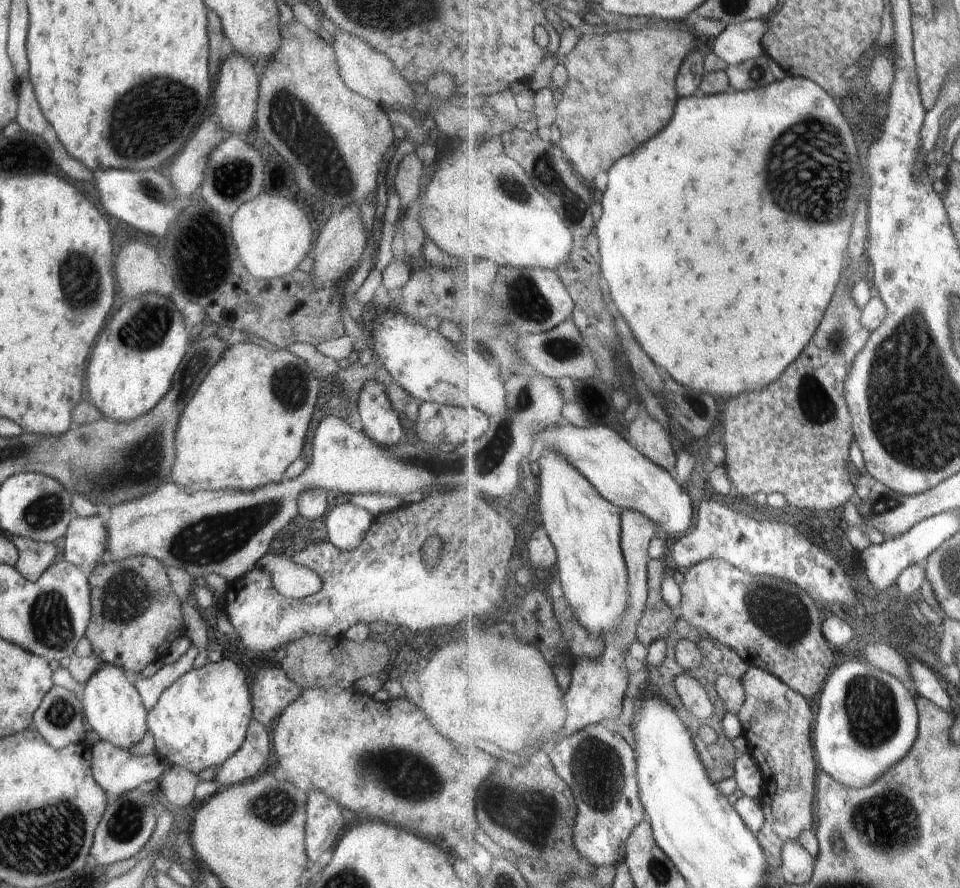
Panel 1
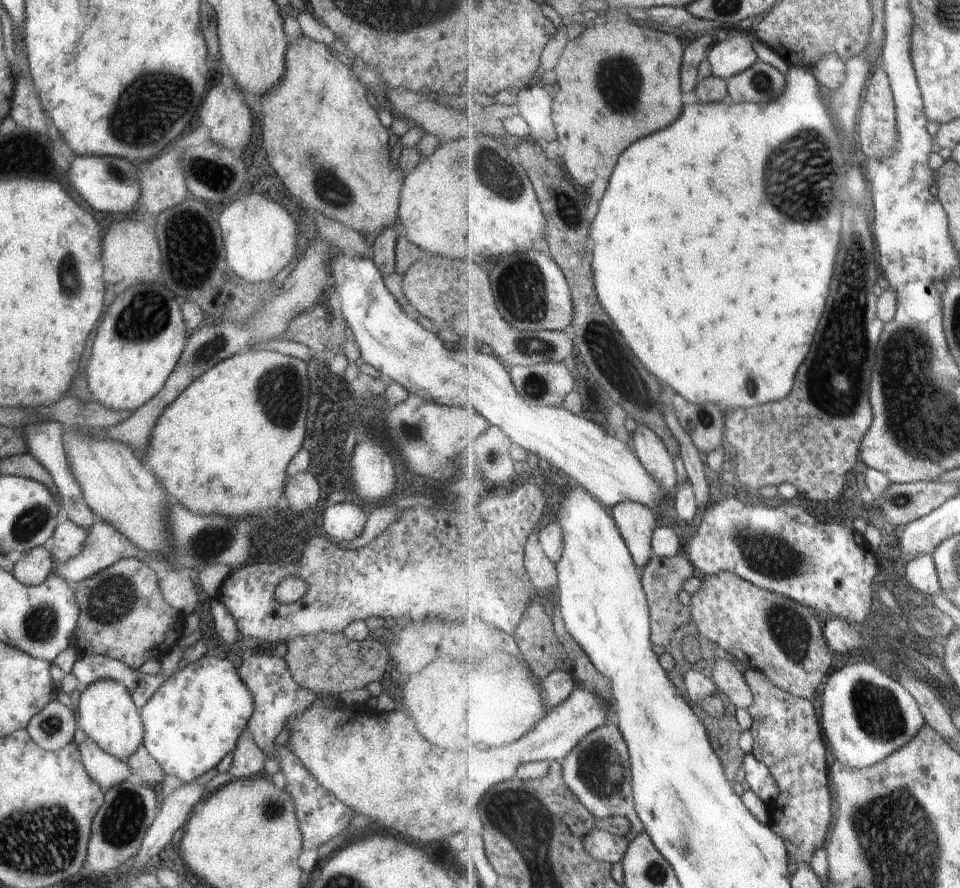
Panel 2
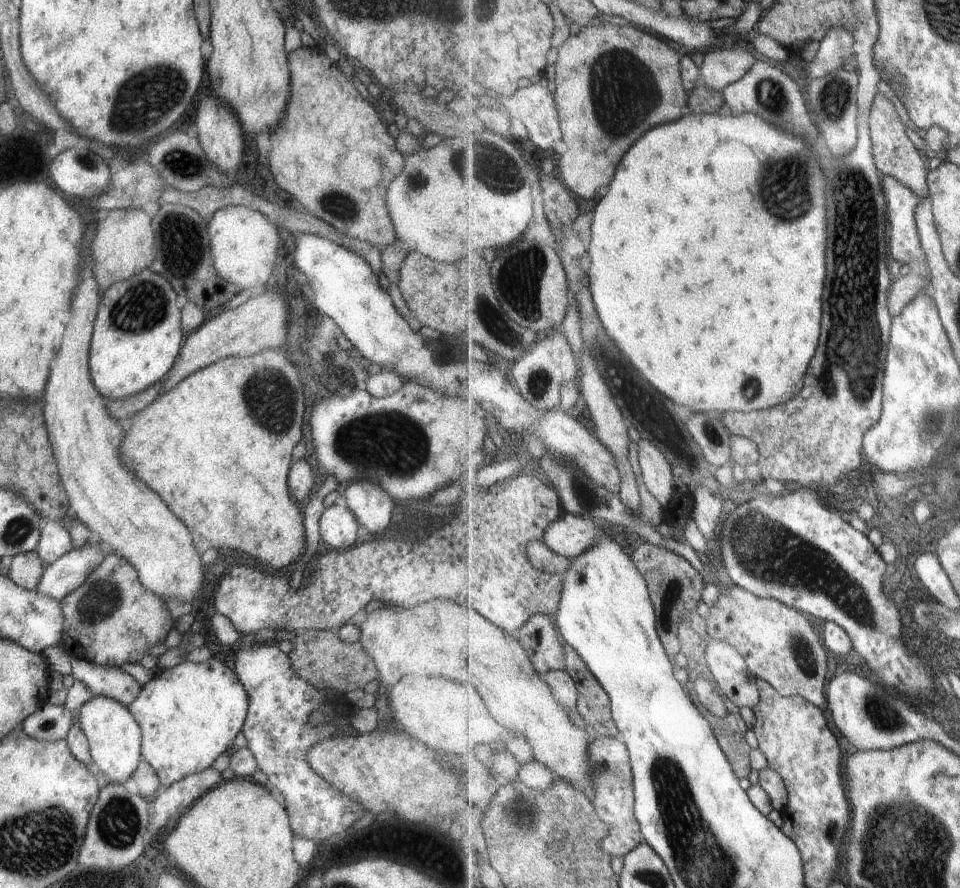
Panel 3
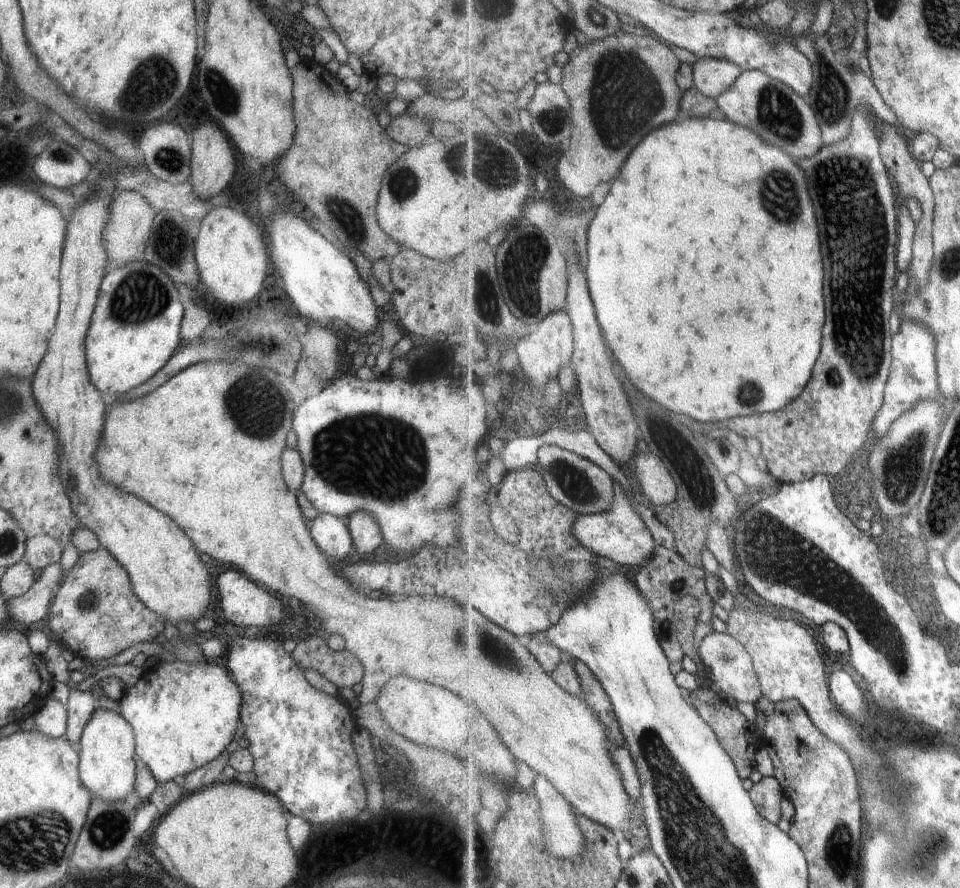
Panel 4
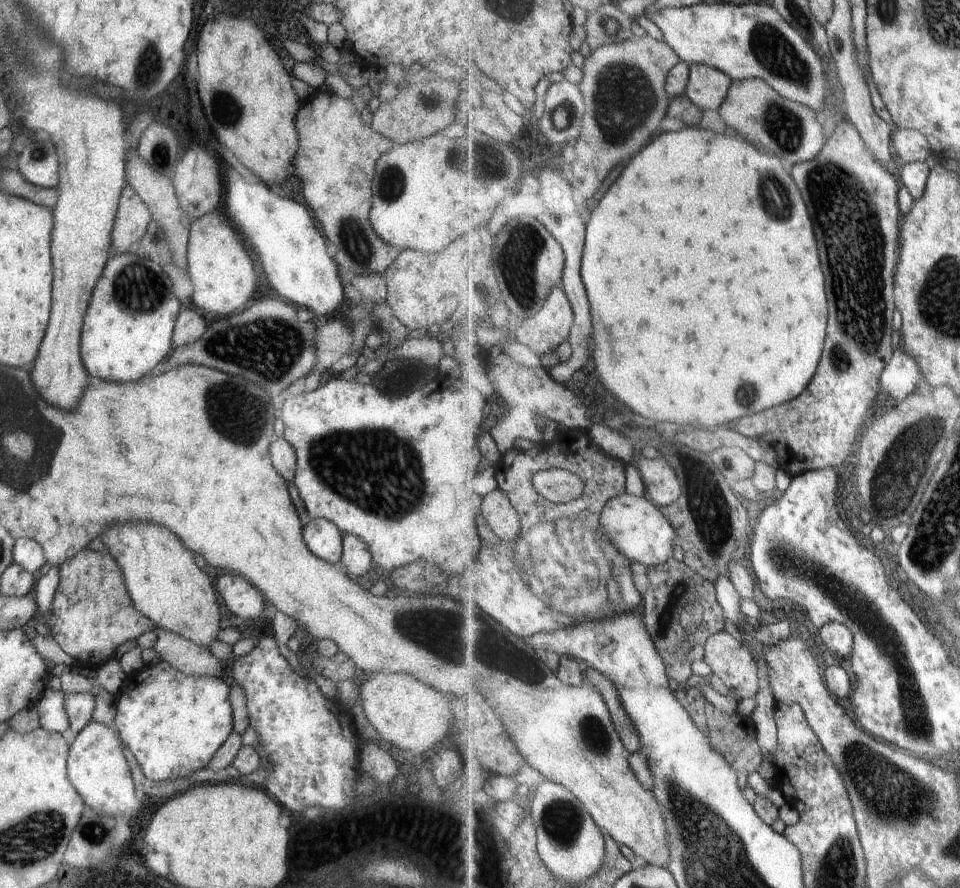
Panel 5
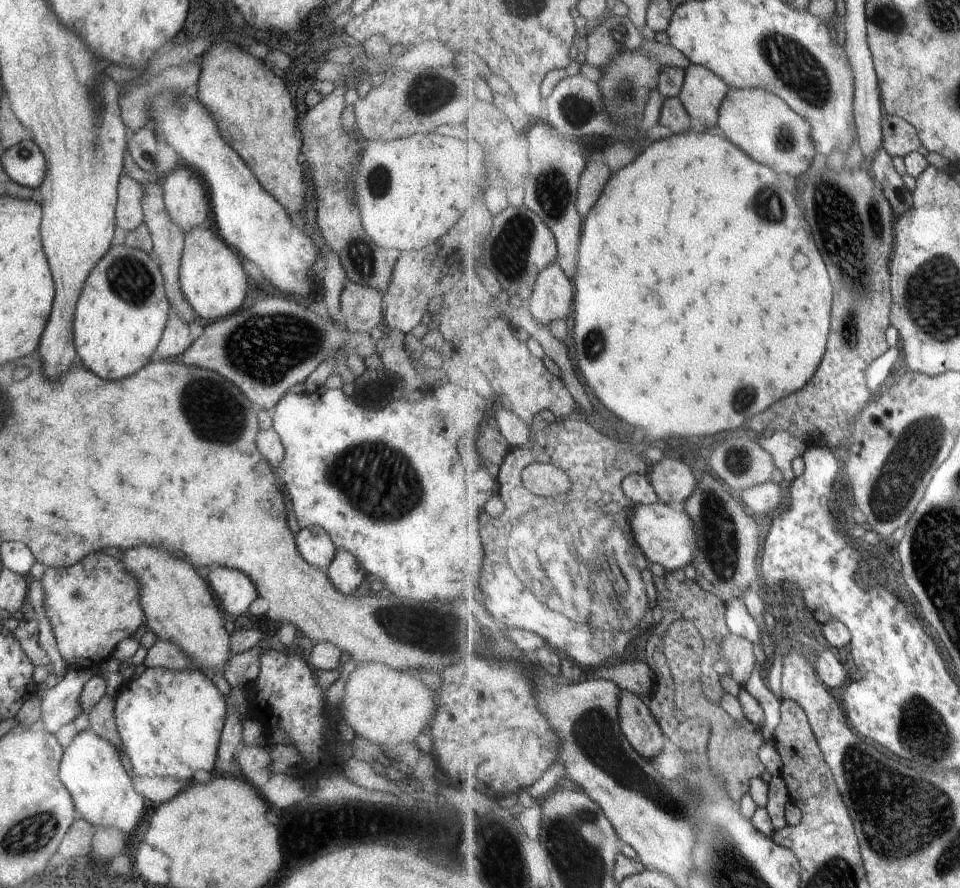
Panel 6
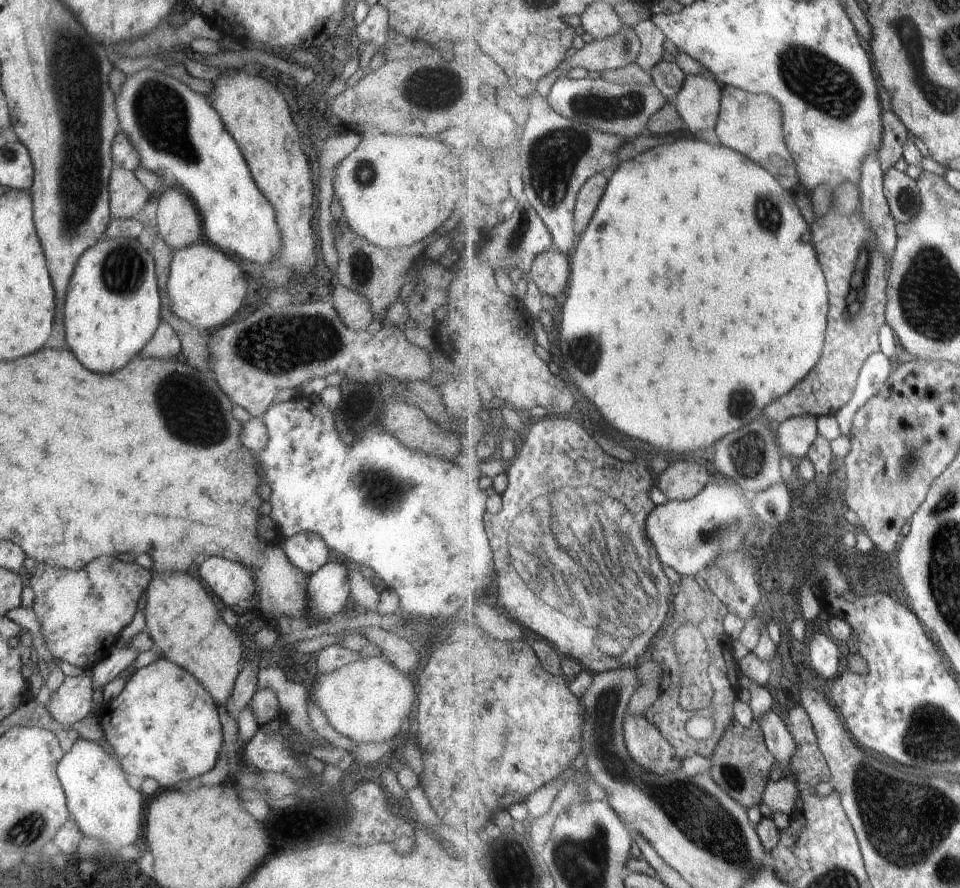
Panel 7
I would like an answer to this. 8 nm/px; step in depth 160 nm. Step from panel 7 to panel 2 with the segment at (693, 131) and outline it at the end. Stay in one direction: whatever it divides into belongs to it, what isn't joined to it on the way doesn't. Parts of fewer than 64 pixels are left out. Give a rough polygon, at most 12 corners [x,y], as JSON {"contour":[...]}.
{"contour":[[737,33],[714,44],[707,60],[723,80],[760,61],[751,42]]}

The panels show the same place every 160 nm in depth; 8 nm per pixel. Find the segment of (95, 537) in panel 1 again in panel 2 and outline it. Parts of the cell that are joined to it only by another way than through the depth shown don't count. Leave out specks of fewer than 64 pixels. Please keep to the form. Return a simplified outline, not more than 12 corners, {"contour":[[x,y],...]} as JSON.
{"contour":[[69,519],[57,524],[49,551],[62,565],[79,554],[87,530]]}

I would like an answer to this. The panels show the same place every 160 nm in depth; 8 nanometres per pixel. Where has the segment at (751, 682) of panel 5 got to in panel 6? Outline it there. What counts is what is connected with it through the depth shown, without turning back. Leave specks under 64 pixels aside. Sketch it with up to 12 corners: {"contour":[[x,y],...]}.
{"contour":[[729,635],[723,642],[727,673],[740,688],[757,667],[753,643]]}

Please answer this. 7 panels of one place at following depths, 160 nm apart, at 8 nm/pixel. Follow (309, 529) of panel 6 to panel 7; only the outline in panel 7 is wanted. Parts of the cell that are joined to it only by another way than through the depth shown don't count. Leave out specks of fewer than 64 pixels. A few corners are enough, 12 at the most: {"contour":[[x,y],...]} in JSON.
{"contour":[[299,531],[281,547],[289,562],[313,574],[329,558],[314,532]]}

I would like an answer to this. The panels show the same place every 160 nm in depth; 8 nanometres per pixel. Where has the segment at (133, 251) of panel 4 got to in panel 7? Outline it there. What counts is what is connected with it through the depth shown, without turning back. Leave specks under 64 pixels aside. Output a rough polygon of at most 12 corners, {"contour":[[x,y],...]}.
{"contour":[[115,165],[111,219],[131,219],[152,197],[133,171]]}

